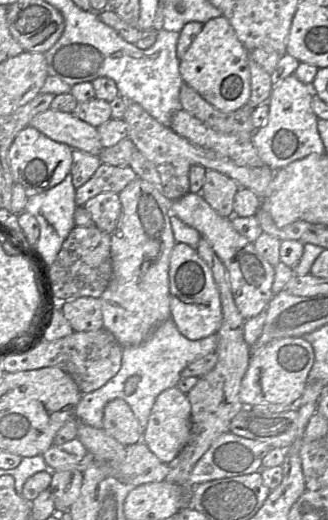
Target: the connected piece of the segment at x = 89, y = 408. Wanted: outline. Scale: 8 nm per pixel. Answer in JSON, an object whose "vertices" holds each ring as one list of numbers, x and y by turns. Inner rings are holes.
{"vertices":[[171,319,162,322,141,344,123,347,119,372,99,389,82,395,75,410,75,417,80,423,102,429,105,405,111,400,120,398,132,409,143,435,158,395,166,389,177,386,181,380,181,372,188,364,215,353,217,340,217,334,199,340,188,340,178,331]]}

